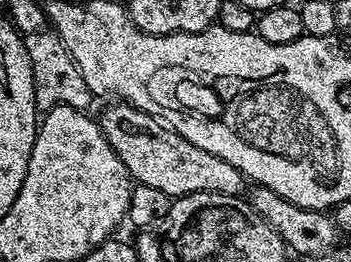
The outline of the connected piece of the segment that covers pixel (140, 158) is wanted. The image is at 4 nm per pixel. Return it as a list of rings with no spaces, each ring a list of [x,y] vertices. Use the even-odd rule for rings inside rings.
[[[114,101],[111,104],[100,114],[100,126],[108,145],[112,145],[116,157],[124,161],[124,169],[128,169],[135,184],[152,185],[152,189],[160,189],[160,193],[171,197],[192,193],[243,194],[244,176],[228,165],[228,161],[220,161],[220,157],[196,149],[192,141],[180,137],[162,120],[138,111],[130,103]]]

